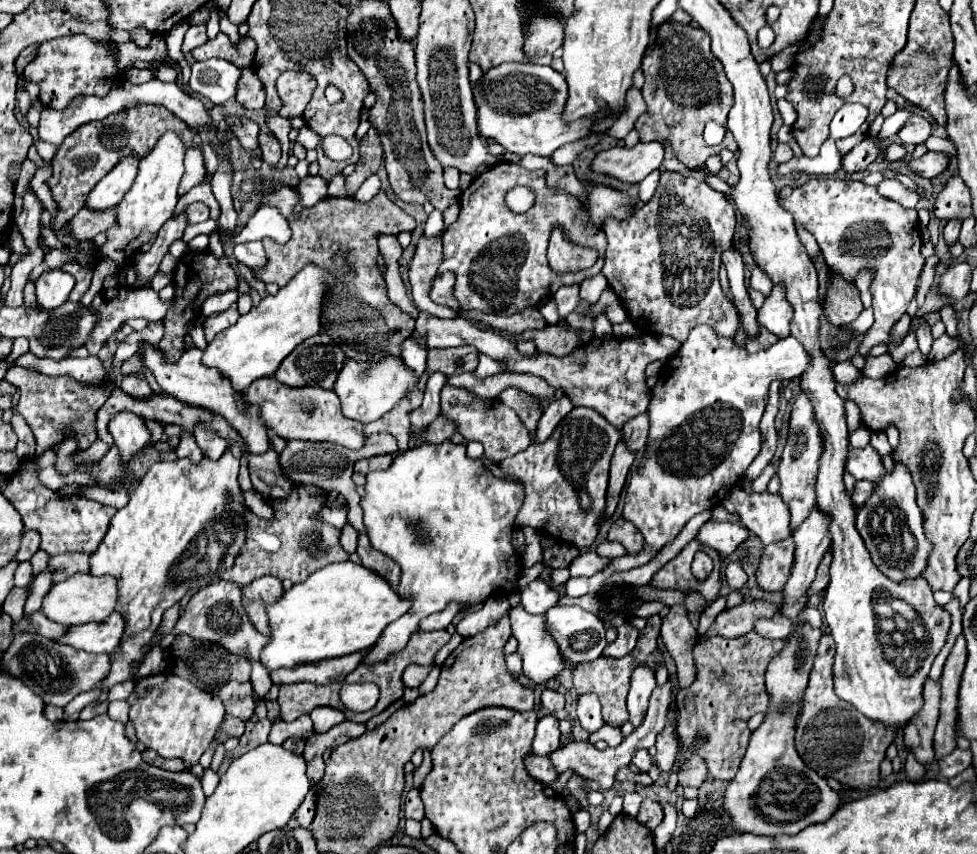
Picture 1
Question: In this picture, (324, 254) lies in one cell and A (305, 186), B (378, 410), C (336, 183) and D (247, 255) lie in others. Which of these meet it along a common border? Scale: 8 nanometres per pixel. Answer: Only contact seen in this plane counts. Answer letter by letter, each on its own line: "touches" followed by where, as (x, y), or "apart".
A: touches (308, 207)
B: touches (373, 359)
C: touches (337, 196)
D: touches (265, 256)

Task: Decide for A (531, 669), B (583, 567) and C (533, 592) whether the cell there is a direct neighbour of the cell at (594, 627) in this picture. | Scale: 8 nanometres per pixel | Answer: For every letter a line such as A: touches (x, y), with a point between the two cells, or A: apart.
A: touches (549, 635)
B: apart
C: touches (550, 607)

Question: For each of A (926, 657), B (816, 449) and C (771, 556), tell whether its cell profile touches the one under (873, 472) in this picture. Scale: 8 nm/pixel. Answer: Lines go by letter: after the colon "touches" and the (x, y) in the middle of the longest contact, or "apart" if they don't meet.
A: touches (846, 458)
B: apart
C: apart

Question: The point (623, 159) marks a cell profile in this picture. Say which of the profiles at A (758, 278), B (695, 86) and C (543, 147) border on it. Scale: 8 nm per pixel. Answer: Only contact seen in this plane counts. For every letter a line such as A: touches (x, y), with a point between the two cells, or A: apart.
A: apart
B: touches (652, 140)
C: apart

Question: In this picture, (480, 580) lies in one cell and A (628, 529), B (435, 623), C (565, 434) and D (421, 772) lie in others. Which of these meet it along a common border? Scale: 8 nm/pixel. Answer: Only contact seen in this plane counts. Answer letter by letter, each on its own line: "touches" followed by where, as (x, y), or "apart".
A: apart
B: touches (439, 612)
C: touches (522, 504)
D: apart

